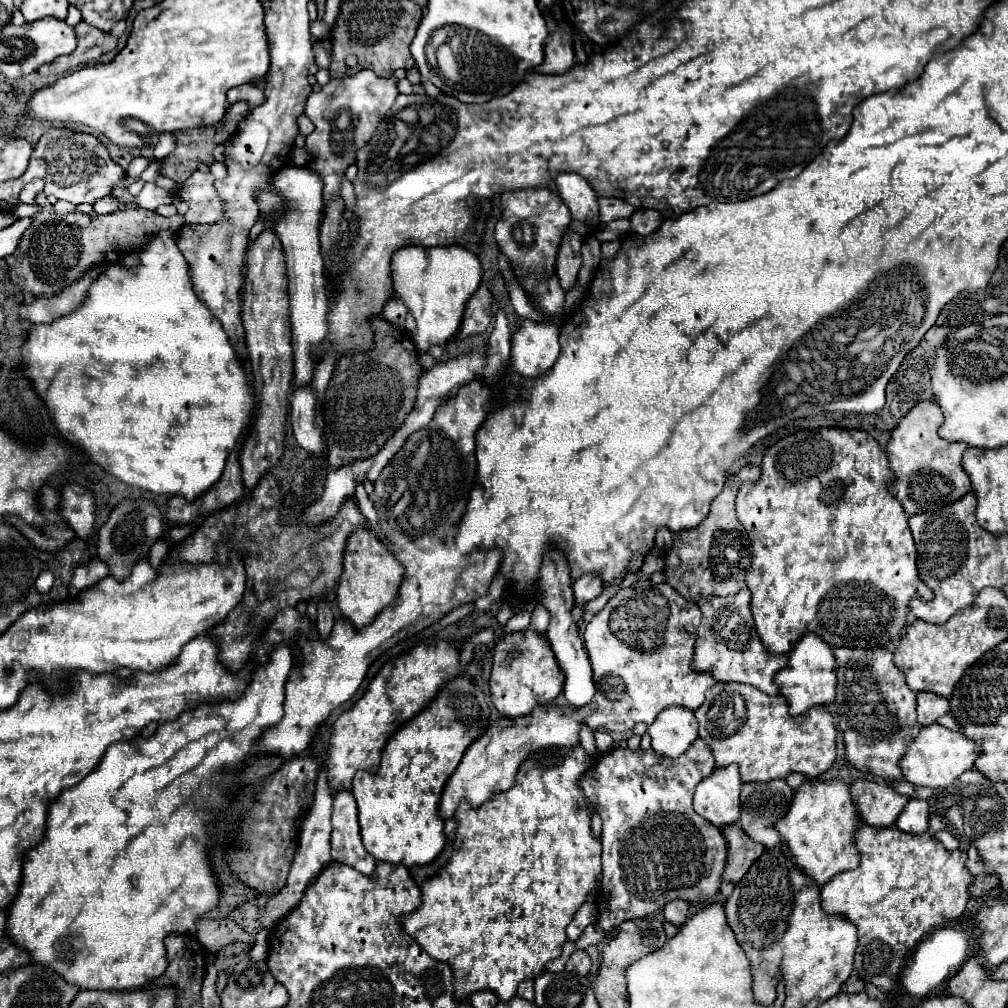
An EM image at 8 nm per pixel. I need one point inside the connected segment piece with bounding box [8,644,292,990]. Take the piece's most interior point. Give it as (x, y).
(134, 831)

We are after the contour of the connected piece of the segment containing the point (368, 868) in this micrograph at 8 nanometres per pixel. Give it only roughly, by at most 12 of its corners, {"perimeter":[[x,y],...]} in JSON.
{"perimeter":[[350,792],[334,796],[332,860],[372,872]]}

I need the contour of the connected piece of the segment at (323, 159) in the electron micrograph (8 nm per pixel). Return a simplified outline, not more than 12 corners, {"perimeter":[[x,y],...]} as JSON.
{"perimeter":[[372,70],[310,94],[308,168],[338,194],[356,150],[392,108],[396,78]]}

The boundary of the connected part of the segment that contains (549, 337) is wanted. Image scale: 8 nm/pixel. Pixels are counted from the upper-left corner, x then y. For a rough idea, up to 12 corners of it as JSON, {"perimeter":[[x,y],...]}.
{"perimeter":[[524,320],[512,368],[536,378],[558,358],[558,328]]}

